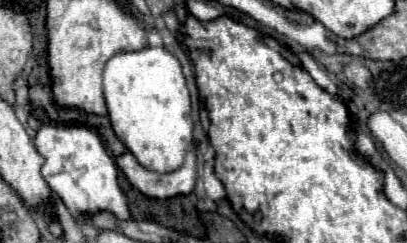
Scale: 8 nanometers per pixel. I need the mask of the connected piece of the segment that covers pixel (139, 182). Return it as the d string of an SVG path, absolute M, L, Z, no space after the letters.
M189 151L187 157L185 157L185 165L181 165L179 169L175 169L171 173L161 175L161 173L145 169L133 157L133 153L123 153L121 157L117 157L117 165L127 175L129 183L135 189L139 189L143 195L155 197L155 199L189 195L195 189L195 181L197 181L195 163L197 163L197 157L195 157L193 151Z

